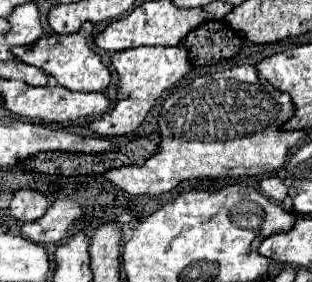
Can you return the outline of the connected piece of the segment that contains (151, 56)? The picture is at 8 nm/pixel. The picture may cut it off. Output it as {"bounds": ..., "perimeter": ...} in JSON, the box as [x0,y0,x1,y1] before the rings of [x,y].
{"bounds":[90,46,190,136],"perimeter":[[[140,46],[130,50],[120,50],[112,54],[112,64],[118,72],[118,102],[104,116],[90,122],[90,128],[100,136],[124,136],[134,132],[160,98],[160,94],[172,88],[178,80],[182,80],[190,70],[190,56],[186,56],[186,48],[182,46]]]}

